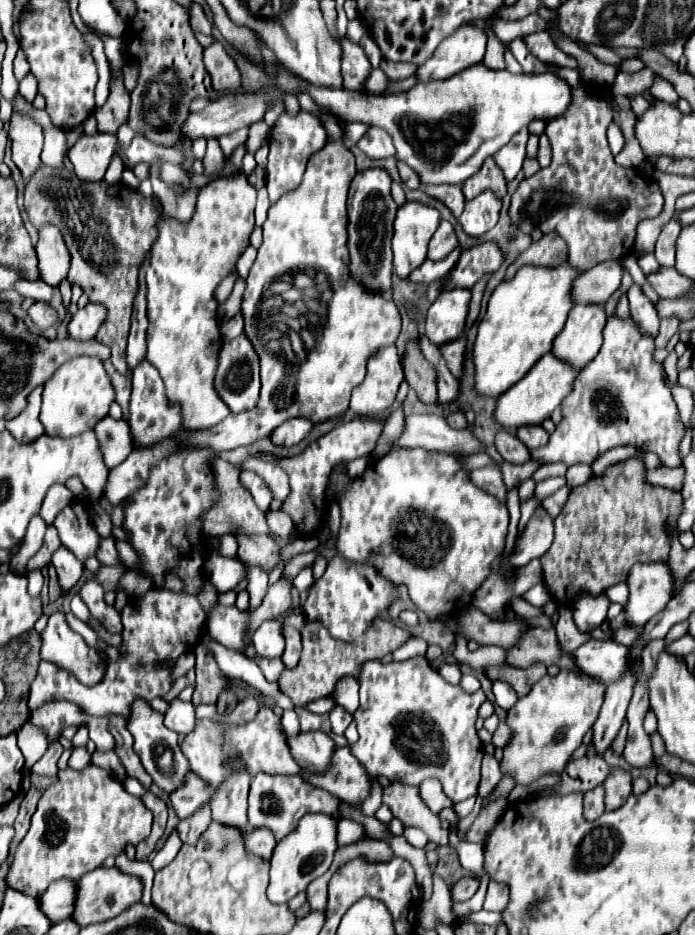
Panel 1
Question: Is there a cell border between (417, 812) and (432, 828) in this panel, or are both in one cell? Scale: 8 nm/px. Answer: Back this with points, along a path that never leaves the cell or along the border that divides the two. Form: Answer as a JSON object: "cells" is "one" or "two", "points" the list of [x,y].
{"cells":"one","points":[[424,820]]}

